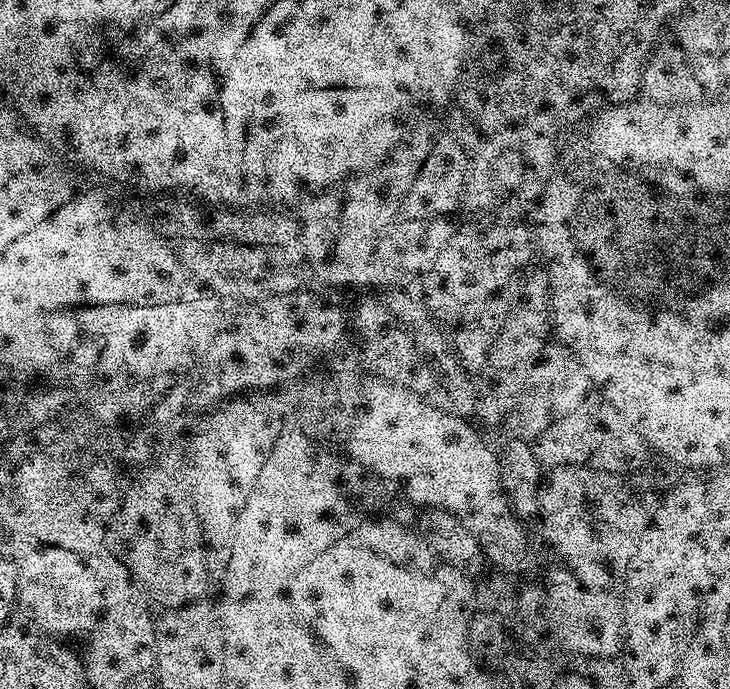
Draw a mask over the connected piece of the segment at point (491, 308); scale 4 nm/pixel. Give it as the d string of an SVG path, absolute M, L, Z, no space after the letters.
M492 224L480 233L457 231L448 240L442 254L438 254L438 262L434 262L423 281L425 284L422 296L429 313L444 329L444 335L448 337L457 359L469 373L479 373L483 368L498 334L502 334L506 322L512 316L513 308L519 304L522 277L529 271L528 263L532 260L532 248L534 252L534 232L531 227L527 228L524 224Z

